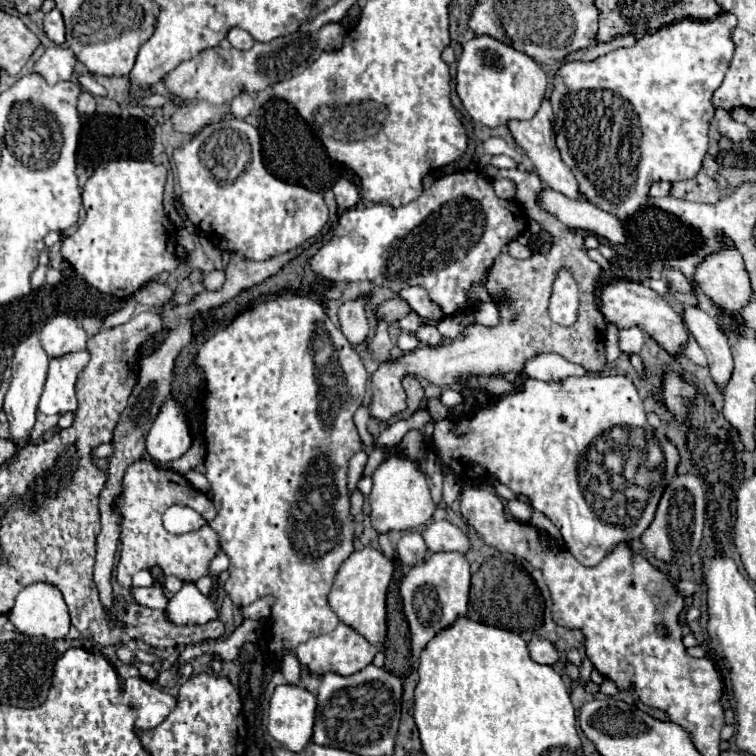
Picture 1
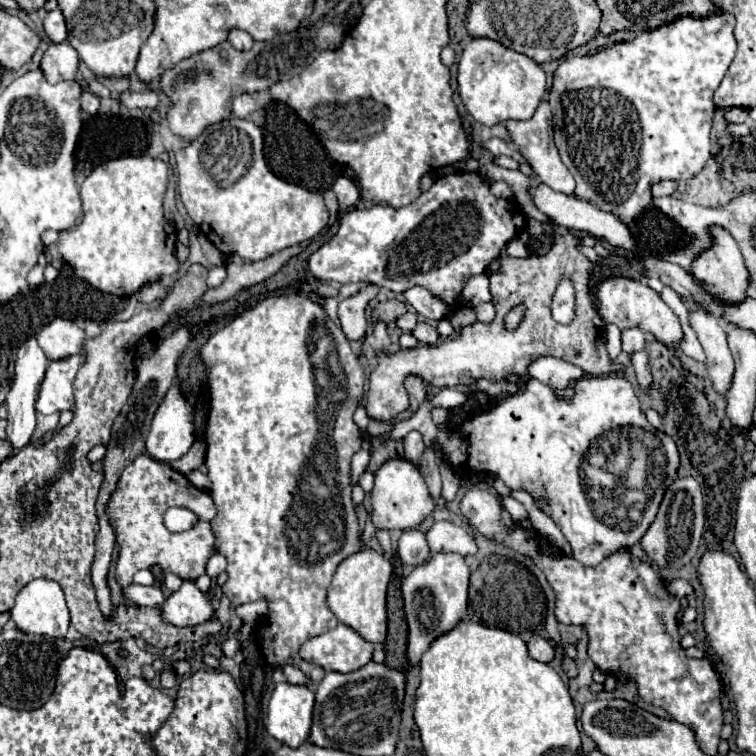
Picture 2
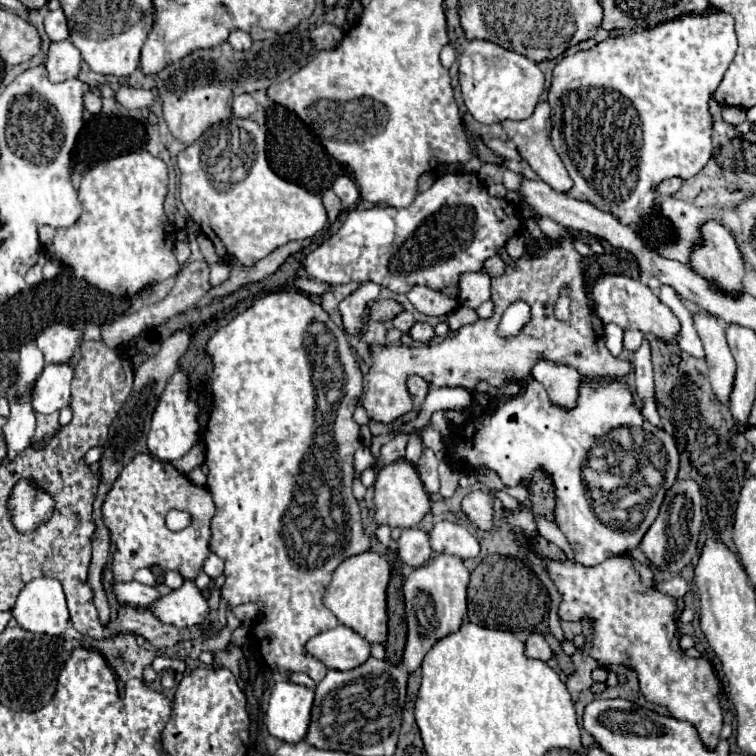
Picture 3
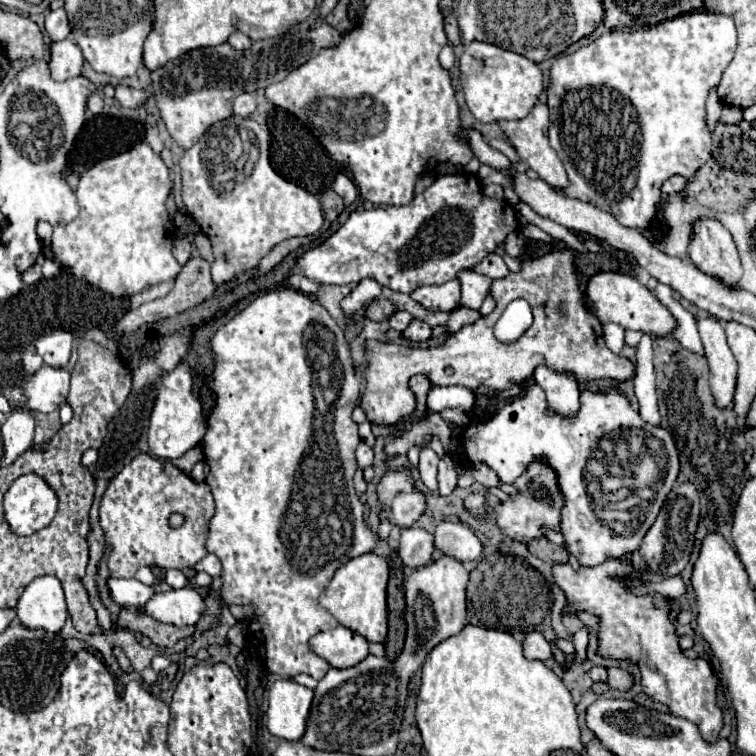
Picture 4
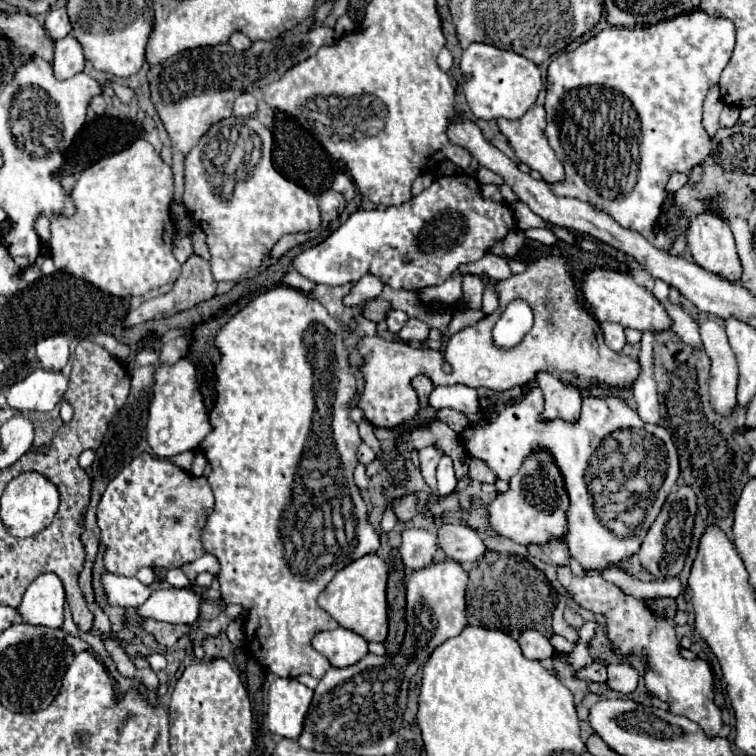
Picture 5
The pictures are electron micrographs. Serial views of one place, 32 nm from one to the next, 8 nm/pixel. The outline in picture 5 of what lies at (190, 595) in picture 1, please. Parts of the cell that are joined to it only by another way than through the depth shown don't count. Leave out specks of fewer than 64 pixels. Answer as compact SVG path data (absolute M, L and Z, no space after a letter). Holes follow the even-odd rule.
M192 588L154 590L152 596L136 608L138 616L170 624L192 626L198 620L202 598Z

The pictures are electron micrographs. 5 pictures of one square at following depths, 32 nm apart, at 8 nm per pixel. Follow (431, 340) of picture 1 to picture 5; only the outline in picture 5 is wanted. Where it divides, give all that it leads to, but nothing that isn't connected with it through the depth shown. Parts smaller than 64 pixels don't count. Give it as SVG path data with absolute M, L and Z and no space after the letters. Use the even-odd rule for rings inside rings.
M410 318L406 322L406 326L398 332L398 338L404 340L404 342L426 342L428 340L428 334L430 334L430 326L416 320L416 318Z

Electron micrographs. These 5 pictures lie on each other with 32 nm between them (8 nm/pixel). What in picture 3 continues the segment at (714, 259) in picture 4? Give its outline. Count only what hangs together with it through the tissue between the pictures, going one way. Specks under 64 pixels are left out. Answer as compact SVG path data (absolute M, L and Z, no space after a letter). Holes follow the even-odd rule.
M718 222L702 226L704 242L692 252L692 268L708 280L716 280L724 292L744 292L744 260L732 234Z

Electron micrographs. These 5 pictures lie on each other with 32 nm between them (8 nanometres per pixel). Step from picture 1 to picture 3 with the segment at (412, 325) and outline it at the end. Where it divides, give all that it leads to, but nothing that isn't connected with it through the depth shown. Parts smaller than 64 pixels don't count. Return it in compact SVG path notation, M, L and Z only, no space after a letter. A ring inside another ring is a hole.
M402 312L402 314L398 314L398 316L392 320L392 324L394 324L398 330L402 330L402 332L408 332L414 322L416 322L416 318L414 318L410 312Z

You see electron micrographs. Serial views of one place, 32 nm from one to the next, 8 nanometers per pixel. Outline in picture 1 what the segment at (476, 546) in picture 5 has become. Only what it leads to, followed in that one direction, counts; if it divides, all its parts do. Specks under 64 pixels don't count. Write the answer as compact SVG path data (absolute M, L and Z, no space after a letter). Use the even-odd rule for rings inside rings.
M442 520L432 522L424 532L424 542L430 552L466 552L468 550L468 536L454 524Z

